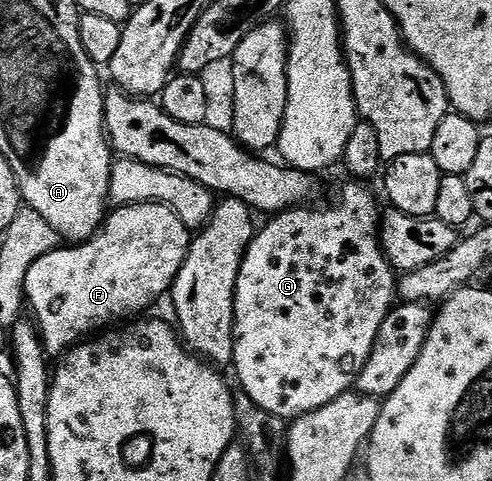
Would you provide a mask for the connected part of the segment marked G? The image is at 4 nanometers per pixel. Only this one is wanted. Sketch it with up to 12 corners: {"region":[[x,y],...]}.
{"region":[[361,182],[260,225],[240,391],[286,422],[356,385],[398,299]]}

